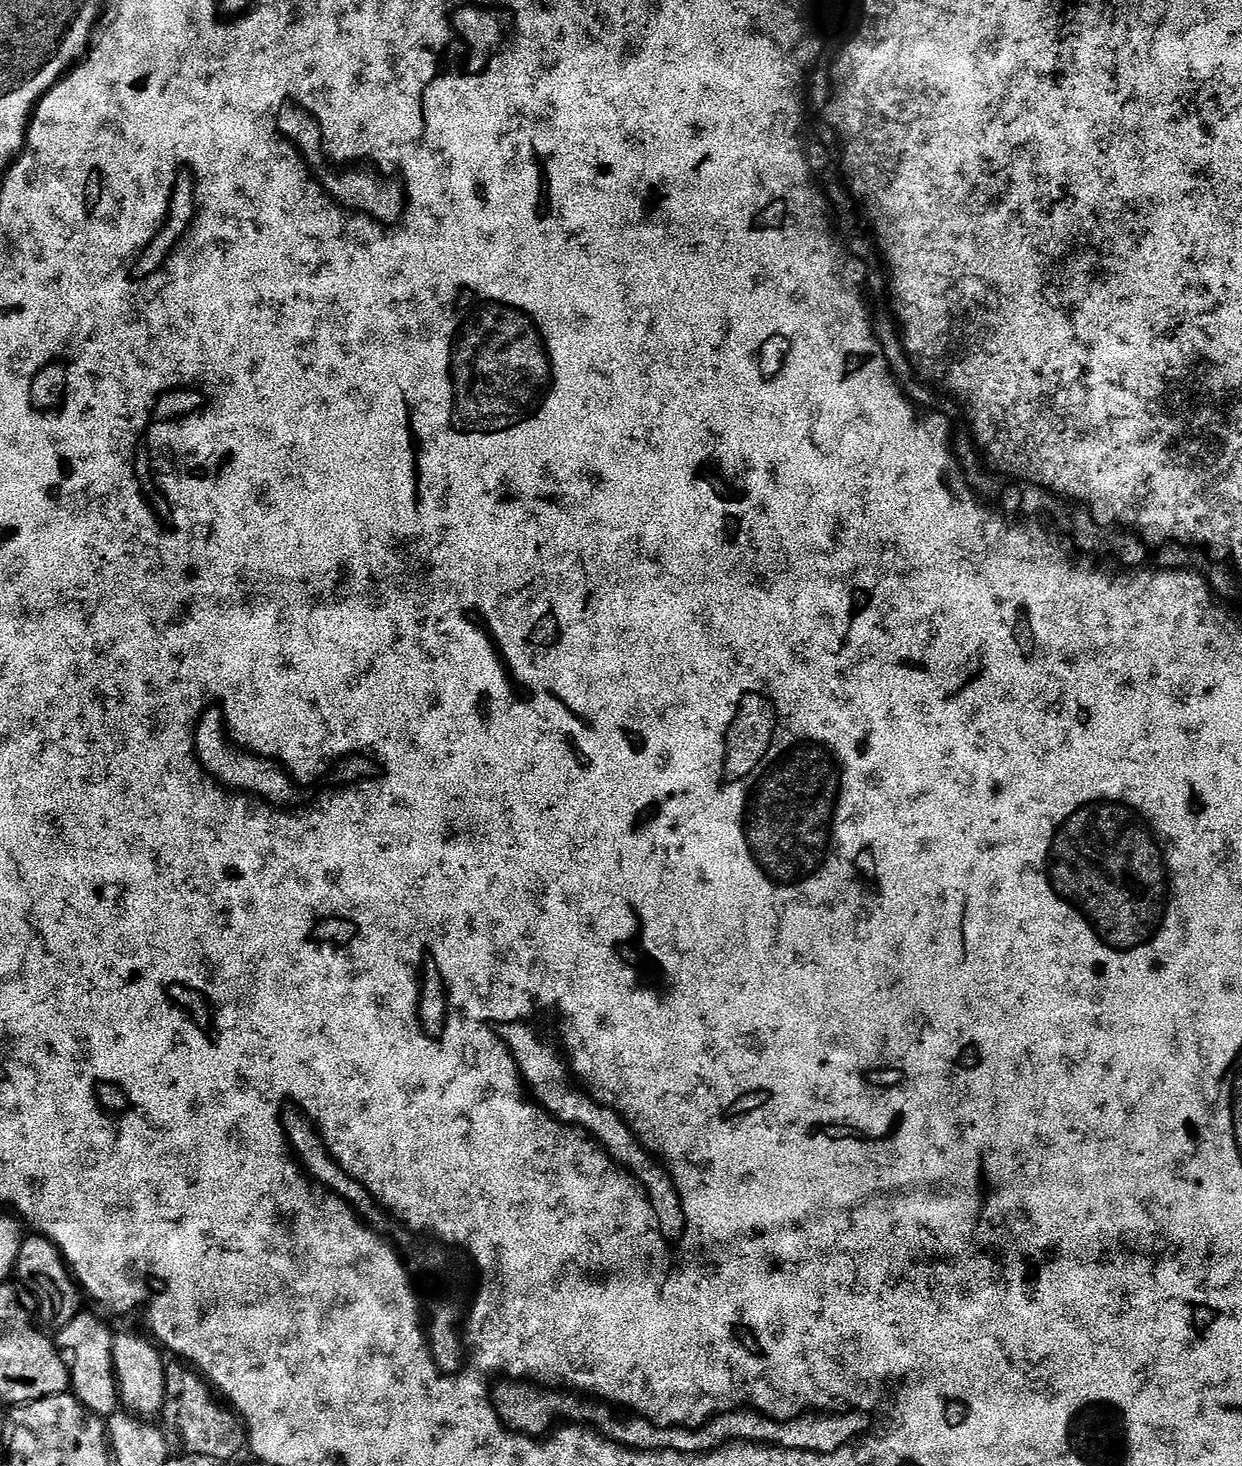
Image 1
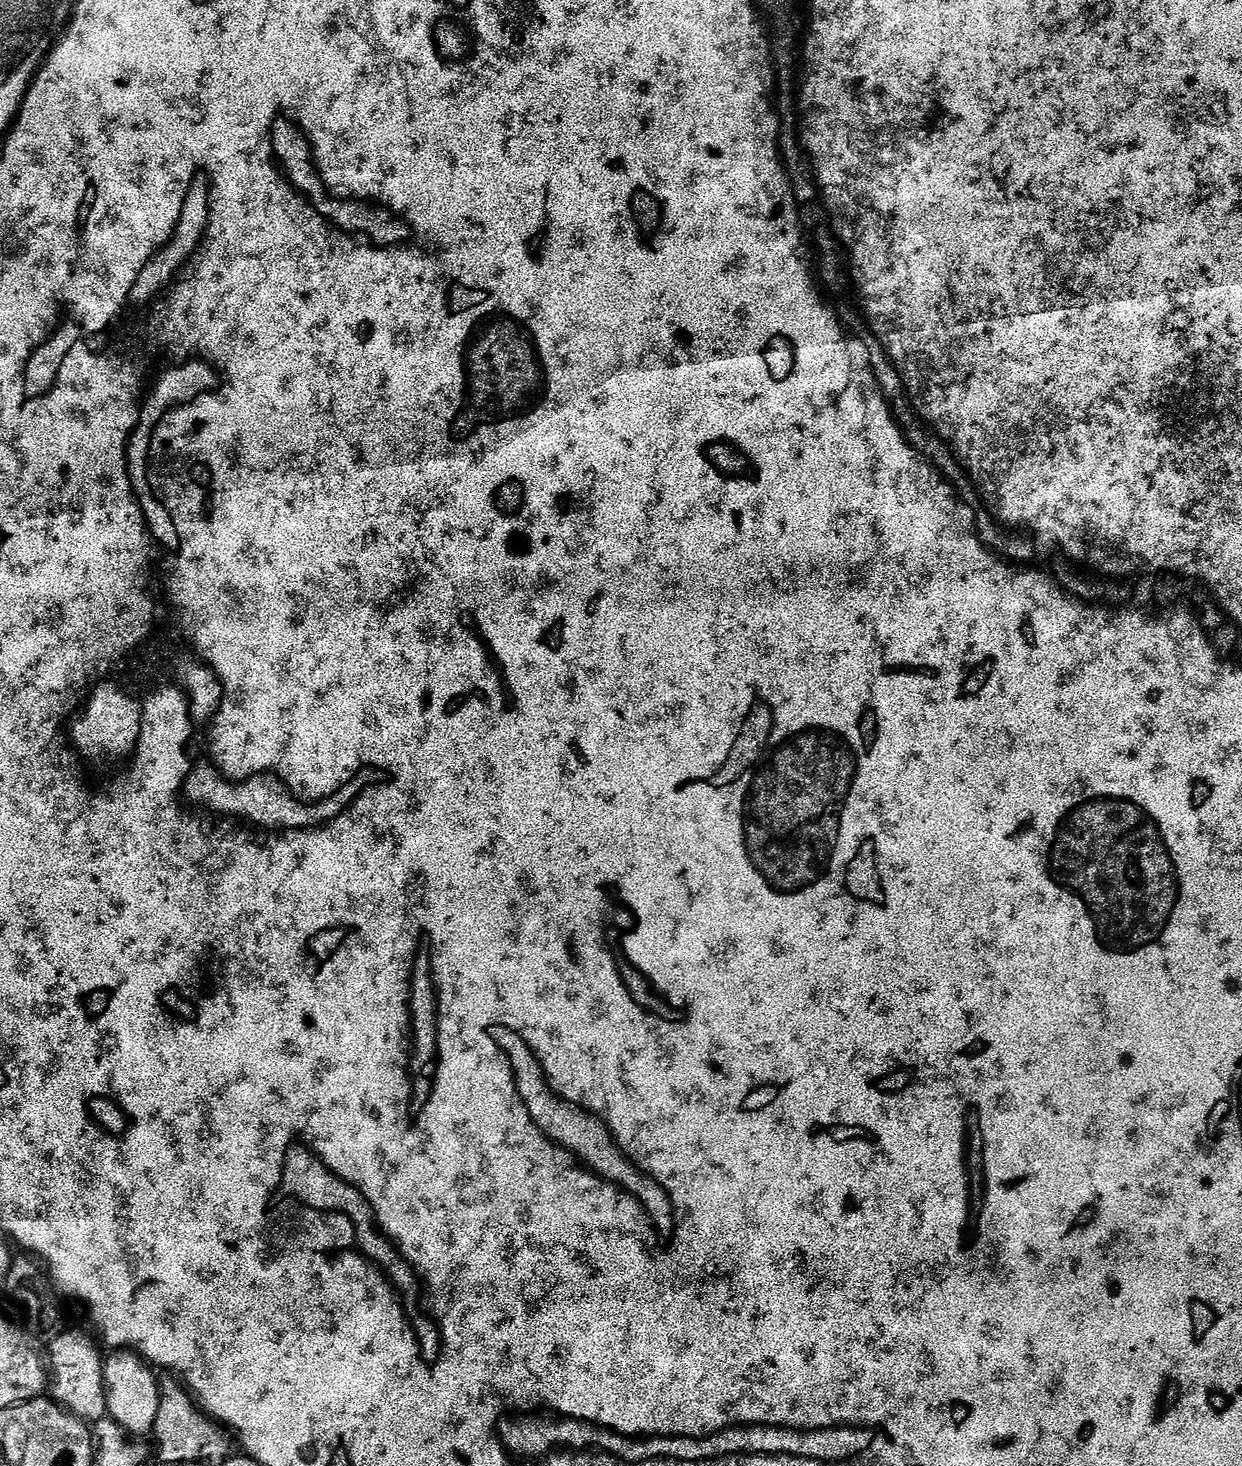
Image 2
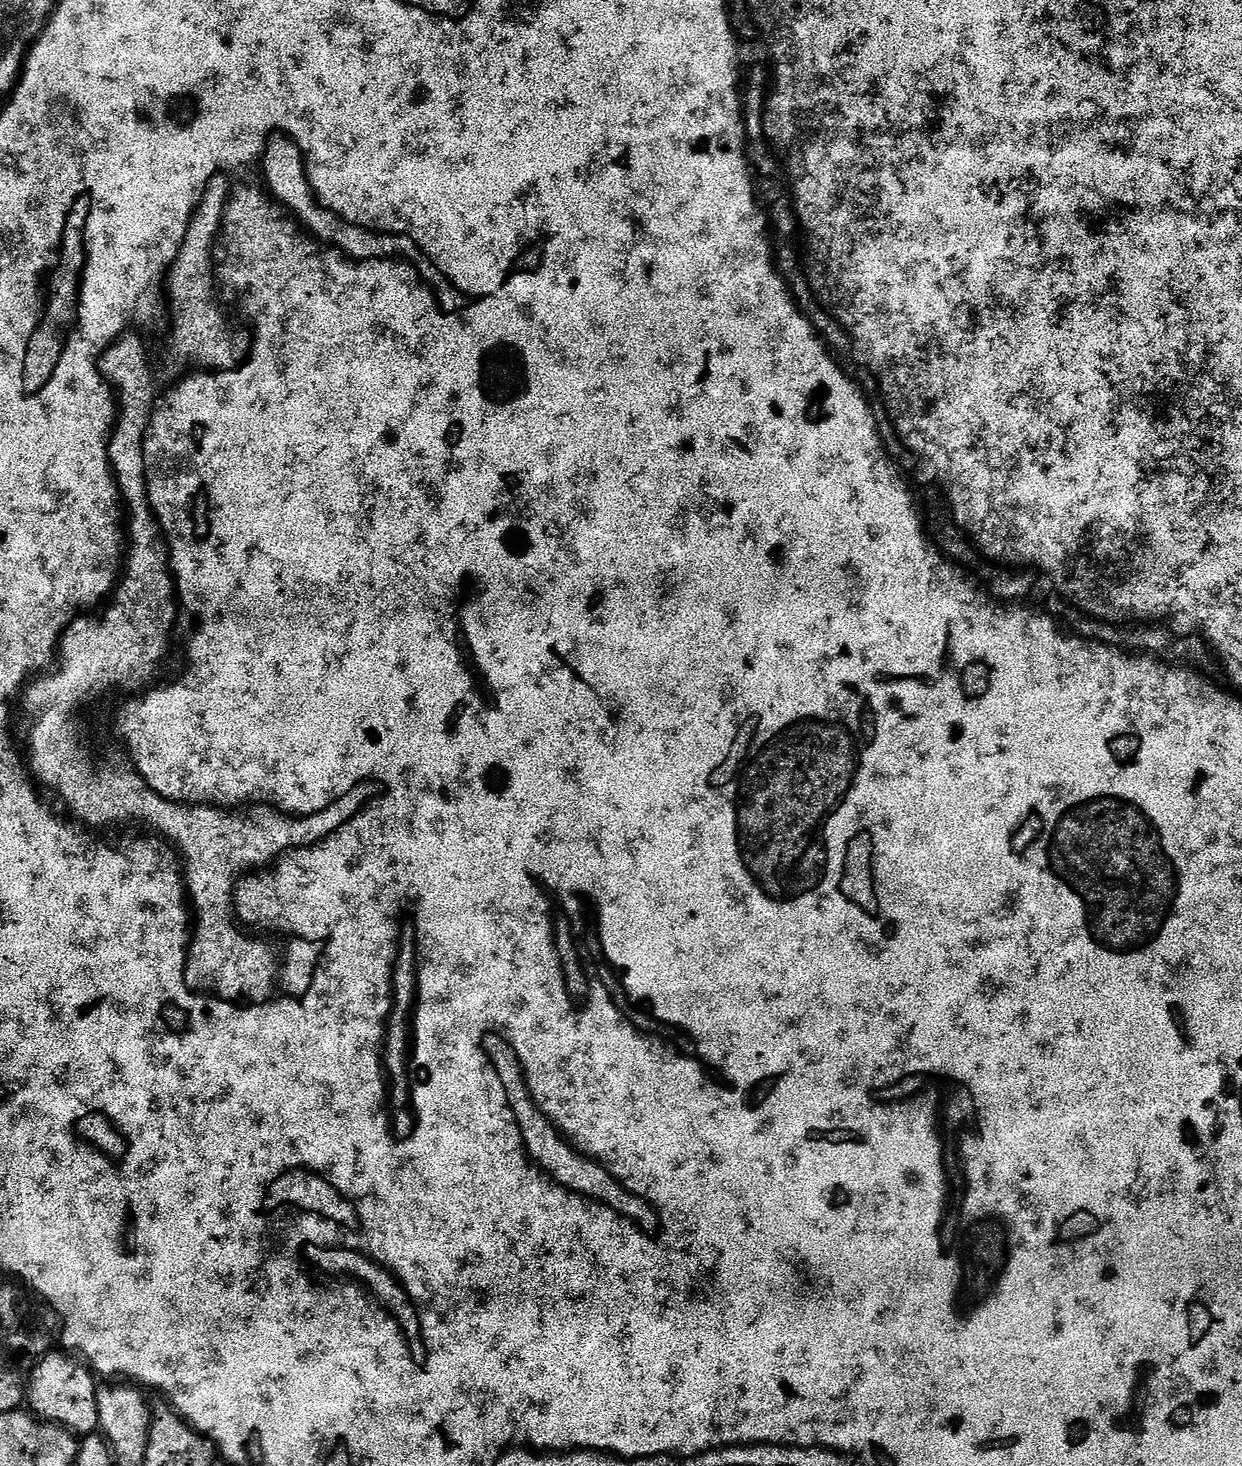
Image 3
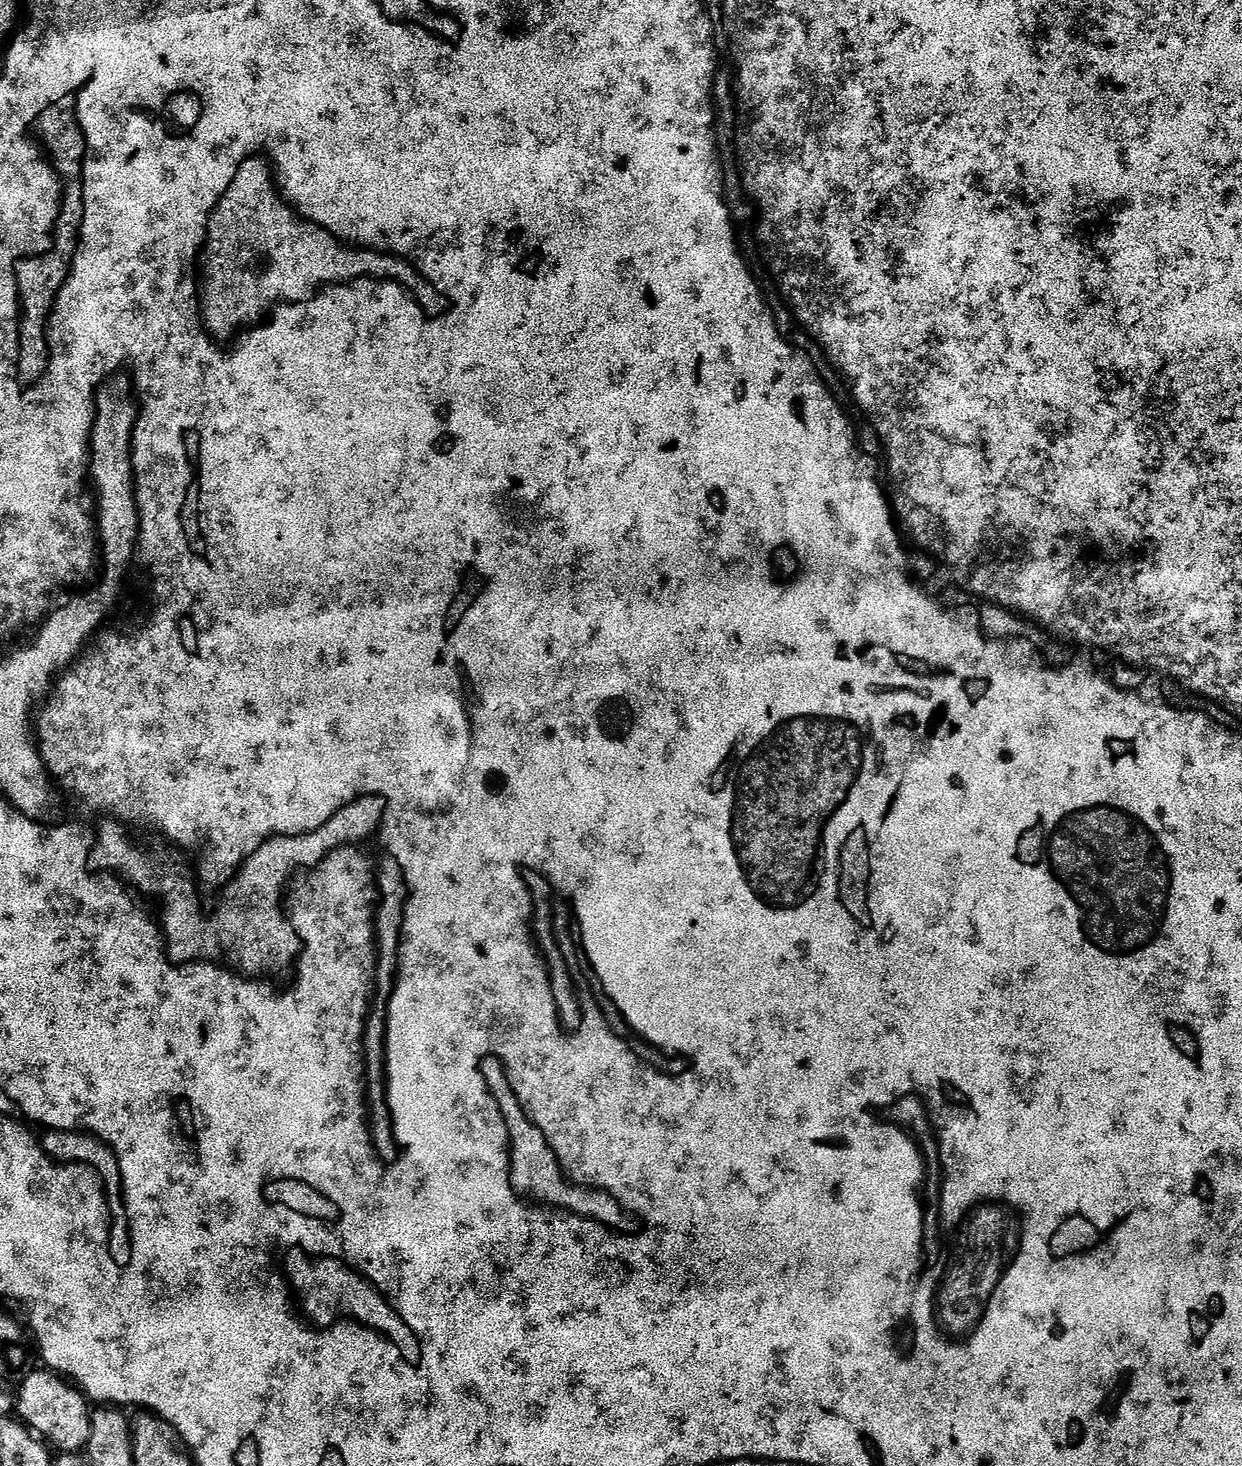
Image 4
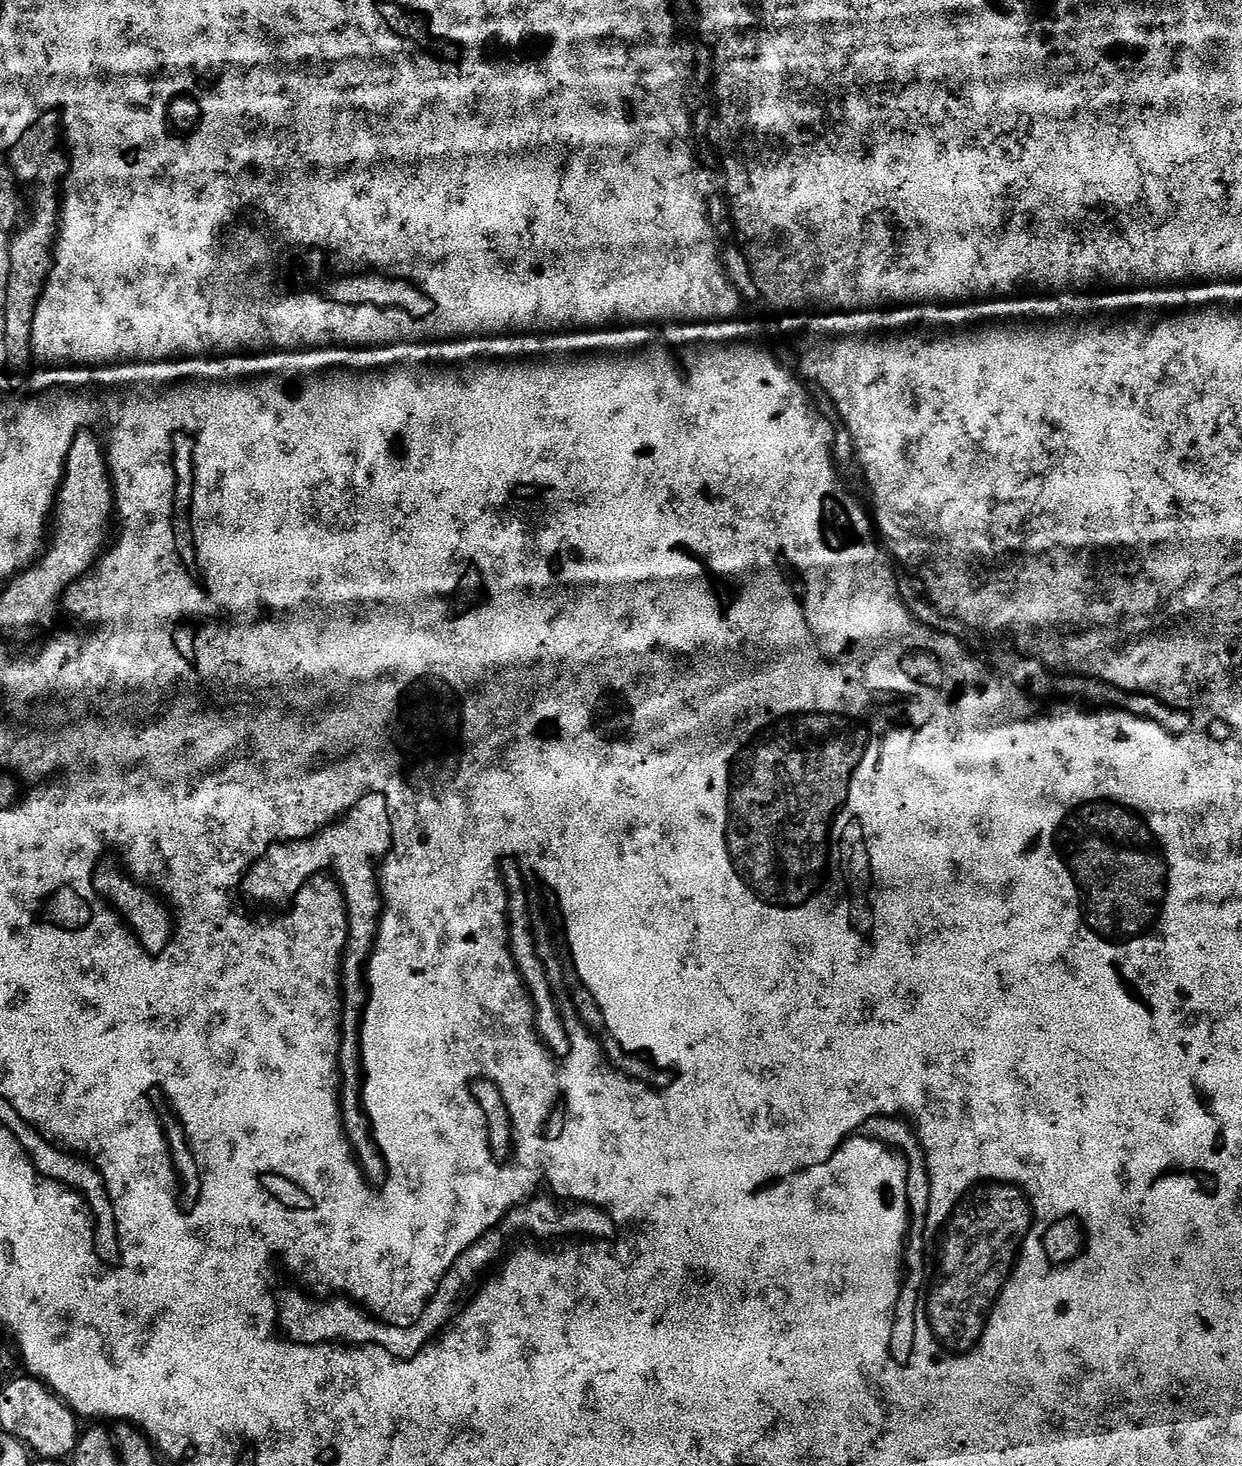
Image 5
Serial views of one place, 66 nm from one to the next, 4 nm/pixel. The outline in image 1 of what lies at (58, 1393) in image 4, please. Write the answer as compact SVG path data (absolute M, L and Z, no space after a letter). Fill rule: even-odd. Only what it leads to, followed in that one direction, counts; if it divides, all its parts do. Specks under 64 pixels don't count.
M82 1310L69 1326L59 1329L55 1335L56 1347L69 1356L69 1379L72 1394L91 1412L101 1418L119 1411L119 1388L113 1370L113 1329L94 1313ZM70 1352L70 1354L68 1353Z

